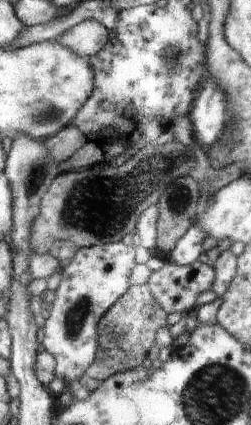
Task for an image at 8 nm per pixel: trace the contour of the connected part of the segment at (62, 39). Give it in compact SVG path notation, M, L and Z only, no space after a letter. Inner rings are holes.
M85 20L59 35L56 42L77 57L89 59L109 42L109 30L99 21Z

